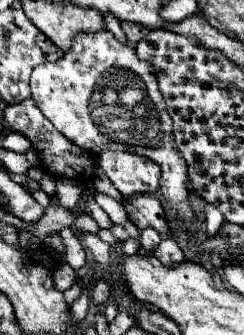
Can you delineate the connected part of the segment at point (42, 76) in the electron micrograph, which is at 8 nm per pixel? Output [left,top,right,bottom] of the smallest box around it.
[30,31,198,237]

